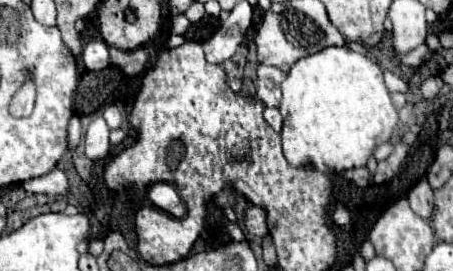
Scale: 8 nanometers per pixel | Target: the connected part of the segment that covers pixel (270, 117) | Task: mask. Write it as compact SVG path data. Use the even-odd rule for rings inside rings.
M266 109L264 111L264 119L266 123L274 129L274 131L280 131L282 129L282 115L278 109Z

